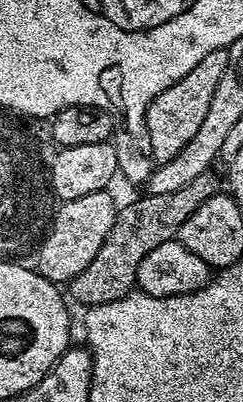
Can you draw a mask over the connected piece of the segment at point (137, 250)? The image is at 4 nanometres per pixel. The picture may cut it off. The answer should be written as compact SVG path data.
M212 171L199 174L199 178L187 182L179 190L171 194L142 194L138 200L130 204L122 203L117 209L115 226L111 226L111 234L107 234L103 246L99 246L99 254L91 258L87 270L69 281L67 292L74 296L79 303L94 308L107 302L122 300L134 291L137 283L137 267L155 246L163 246L163 242L174 239L180 233L183 222L207 202L207 198L218 195L217 180Z

